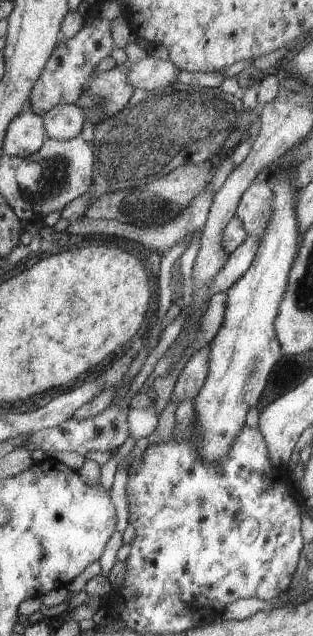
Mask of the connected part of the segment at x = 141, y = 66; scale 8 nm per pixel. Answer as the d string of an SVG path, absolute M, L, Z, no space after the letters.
M150 54L145 56L143 60L131 64L128 61L125 65L129 66L128 80L135 89L143 90L161 90L167 88L170 84L176 82L177 77L180 75L181 70L171 62L171 60L156 59Z

